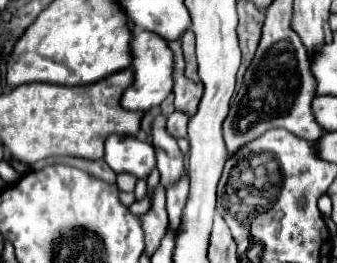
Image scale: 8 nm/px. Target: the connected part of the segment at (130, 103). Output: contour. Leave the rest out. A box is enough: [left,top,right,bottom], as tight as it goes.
[122,29,174,111]

